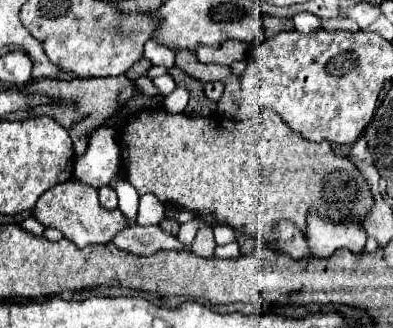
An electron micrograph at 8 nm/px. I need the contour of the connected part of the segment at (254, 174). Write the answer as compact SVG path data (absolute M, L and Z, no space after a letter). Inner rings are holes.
M165 110L139 112L121 128L121 174L139 196L155 194L163 204L179 204L195 216L213 216L215 224L231 226L255 240L275 240L273 228L287 220L303 234L307 232L309 212L319 212L335 222L363 222L373 206L373 194L365 176L349 158L339 158L327 140L309 142L295 134L273 110L263 110L249 120L205 118L187 114L167 114Z

